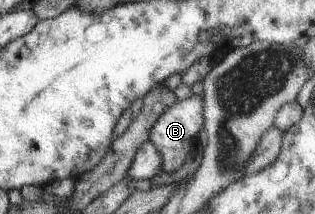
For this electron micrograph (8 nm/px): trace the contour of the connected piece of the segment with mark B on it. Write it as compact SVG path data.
M192 95L185 100L178 100L165 112L162 112L149 130L149 142L157 148L161 156L160 172L170 174L180 168L183 160L193 145L196 143L196 136L204 128L203 126L203 98Z

